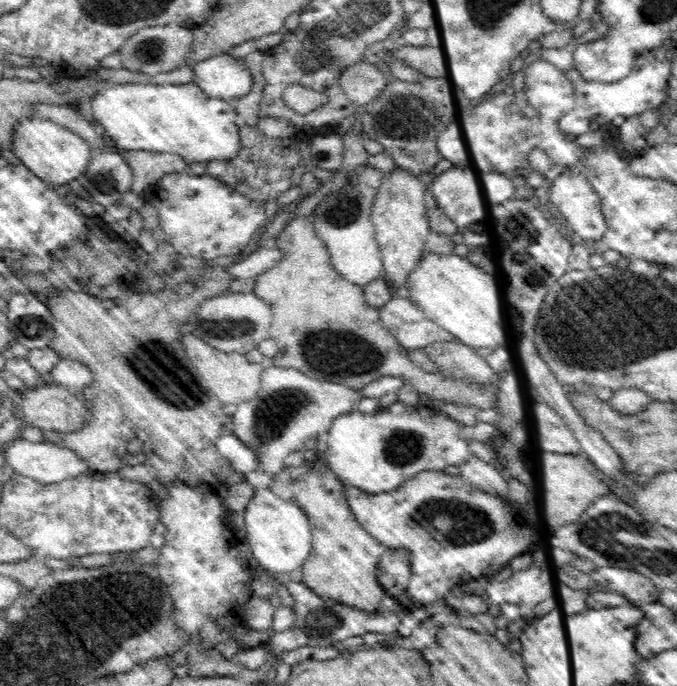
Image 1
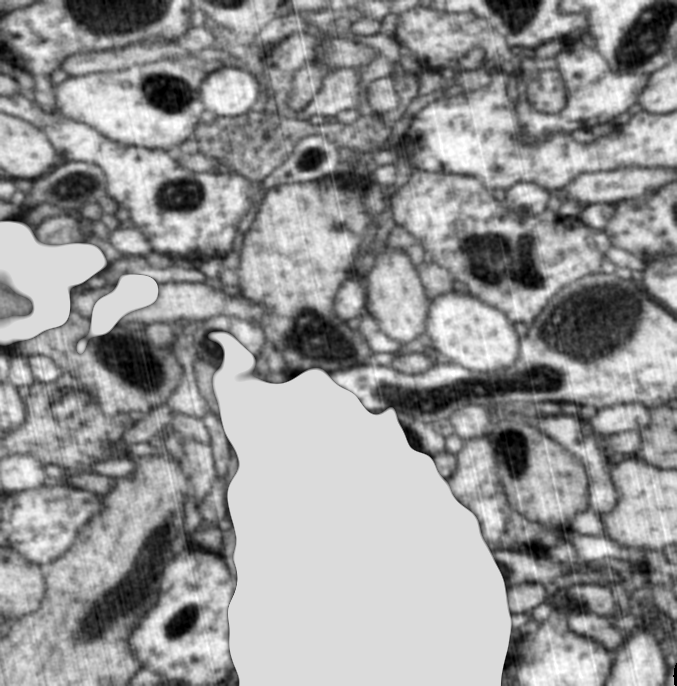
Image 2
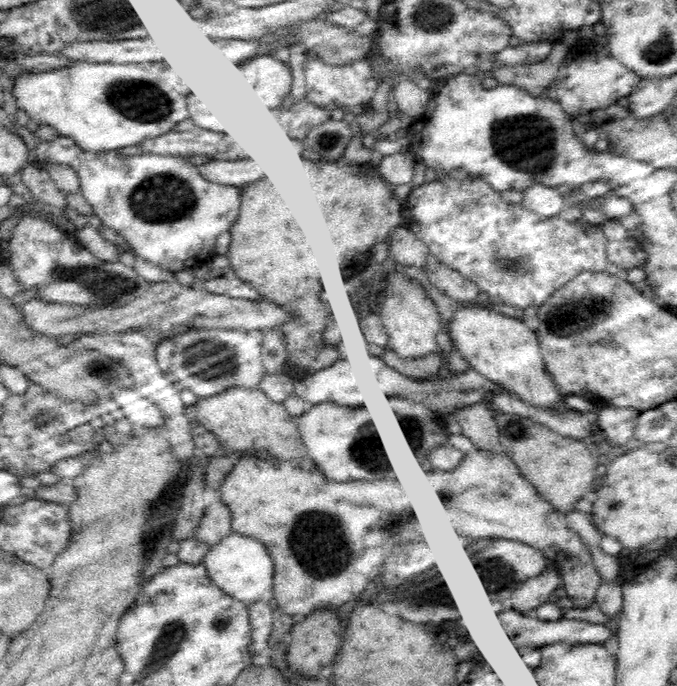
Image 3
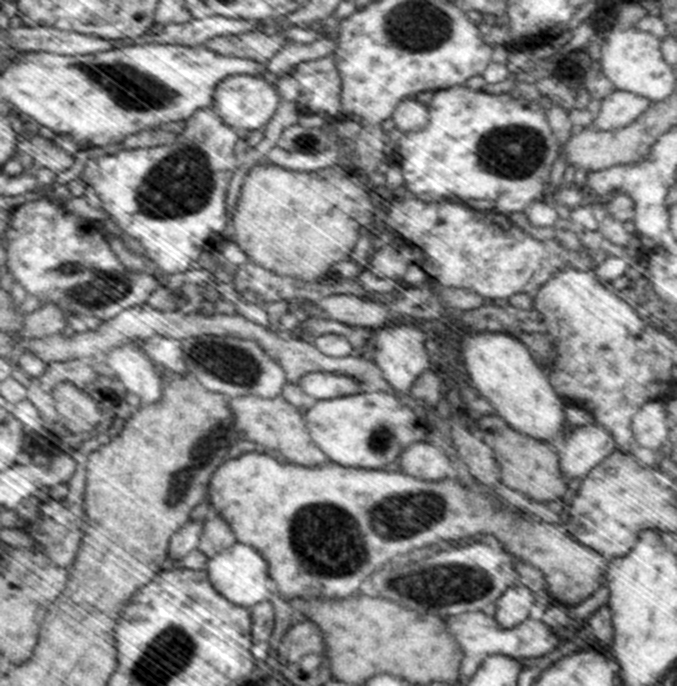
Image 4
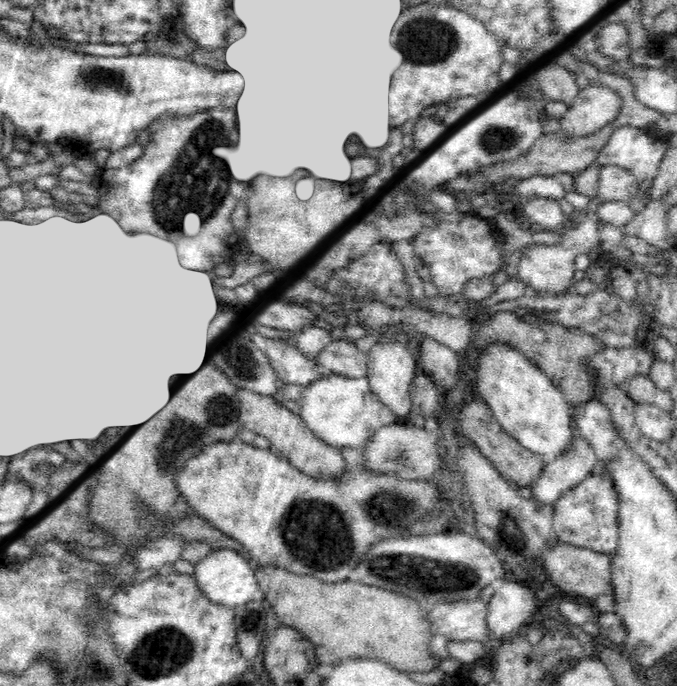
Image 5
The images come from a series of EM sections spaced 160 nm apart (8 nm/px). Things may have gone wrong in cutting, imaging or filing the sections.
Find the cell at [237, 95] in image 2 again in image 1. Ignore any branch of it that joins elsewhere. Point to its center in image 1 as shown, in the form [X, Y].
[225, 77]

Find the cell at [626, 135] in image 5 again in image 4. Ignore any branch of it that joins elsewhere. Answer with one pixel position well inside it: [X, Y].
[674, 275]

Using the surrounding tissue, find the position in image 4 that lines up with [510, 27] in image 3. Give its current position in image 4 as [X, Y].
[497, 34]

